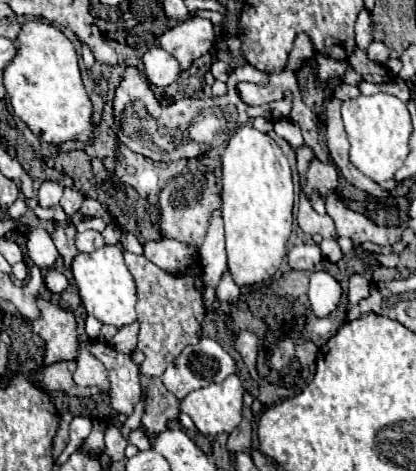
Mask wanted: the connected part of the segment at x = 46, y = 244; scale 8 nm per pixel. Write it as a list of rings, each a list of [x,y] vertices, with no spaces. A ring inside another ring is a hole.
[[[29,228],[27,230],[27,256],[33,260],[35,266],[47,270],[59,258],[59,252],[51,240],[51,236],[43,228]]]

